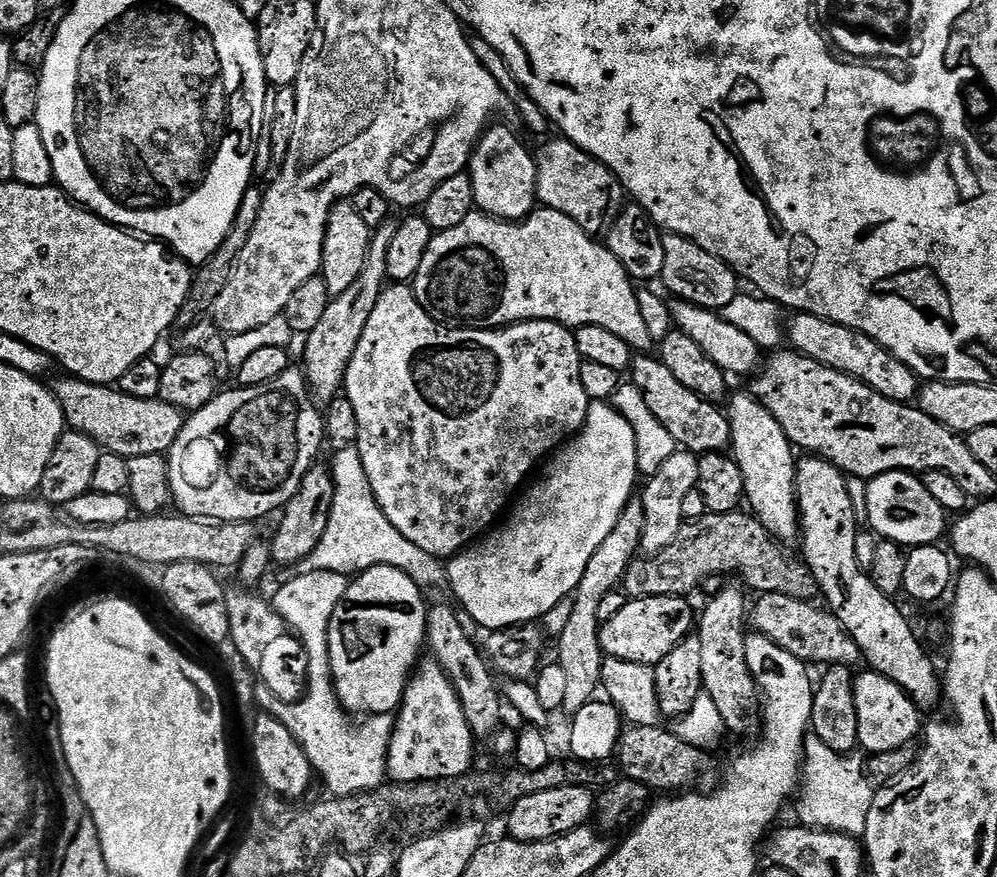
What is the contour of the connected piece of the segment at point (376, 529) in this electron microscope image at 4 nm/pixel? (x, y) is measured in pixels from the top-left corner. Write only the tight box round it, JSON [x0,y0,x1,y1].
[294,446,457,605]

